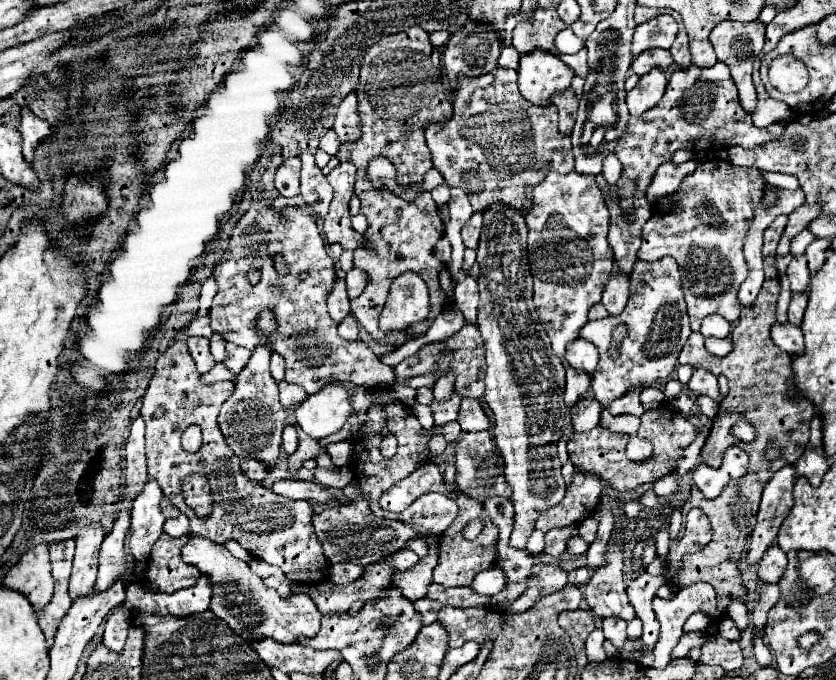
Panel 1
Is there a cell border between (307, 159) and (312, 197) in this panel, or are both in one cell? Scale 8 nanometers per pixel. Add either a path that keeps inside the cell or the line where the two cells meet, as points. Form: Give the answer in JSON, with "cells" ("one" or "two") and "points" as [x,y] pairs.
{"cells":"one","points":[[307,195]]}

